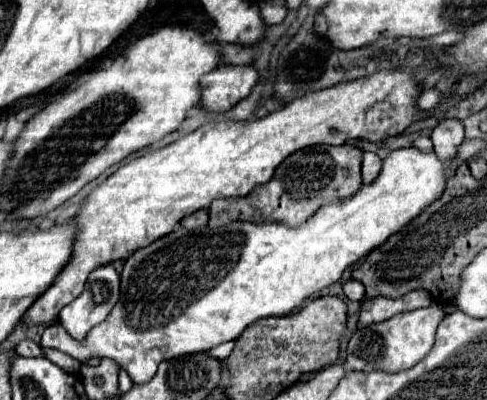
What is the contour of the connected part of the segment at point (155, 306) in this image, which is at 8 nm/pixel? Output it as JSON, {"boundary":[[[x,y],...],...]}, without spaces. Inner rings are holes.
{"boundary":[[[407,147],[407,149],[397,149],[397,151],[391,151],[385,161],[383,161],[383,169],[379,173],[379,177],[371,183],[371,185],[363,185],[351,199],[347,201],[339,201],[339,203],[331,203],[331,205],[323,205],[305,225],[297,227],[297,229],[289,229],[287,225],[283,223],[251,223],[251,221],[233,221],[225,227],[219,227],[219,229],[211,229],[211,227],[201,227],[201,229],[195,229],[195,231],[187,231],[183,229],[181,225],[177,225],[169,235],[157,239],[155,243],[135,251],[135,255],[131,255],[127,261],[125,261],[125,267],[121,271],[121,299],[119,303],[113,307],[113,311],[109,313],[109,317],[99,323],[97,327],[93,327],[89,331],[89,337],[81,343],[73,343],[73,349],[71,349],[71,355],[79,361],[87,361],[89,357],[109,357],[109,359],[115,359],[119,363],[119,367],[123,367],[129,377],[133,379],[133,383],[147,383],[153,379],[155,371],[157,371],[157,365],[165,359],[175,359],[175,357],[181,357],[181,355],[189,355],[189,353],[197,353],[197,351],[209,351],[225,341],[231,341],[231,339],[237,339],[243,329],[251,323],[255,323],[257,319],[263,319],[263,317],[281,317],[281,315],[289,315],[295,307],[299,307],[307,297],[311,297],[313,293],[333,285],[335,281],[341,279],[343,271],[357,263],[361,257],[365,257],[369,251],[373,251],[377,245],[381,245],[381,241],[385,241],[387,237],[391,237],[393,233],[397,233],[401,227],[405,227],[413,217],[417,217],[429,203],[433,203],[435,199],[441,197],[443,189],[445,189],[445,169],[453,163],[455,159],[451,161],[441,161],[437,159],[435,153],[421,153],[419,149],[415,147]]]}

